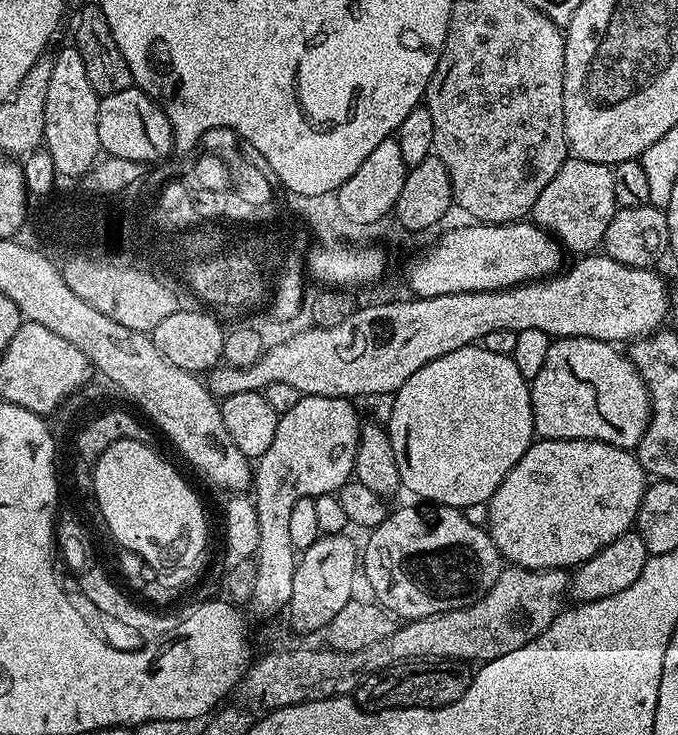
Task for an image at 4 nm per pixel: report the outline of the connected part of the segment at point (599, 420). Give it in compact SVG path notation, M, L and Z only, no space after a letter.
M562 336L553 339L550 350L546 353L546 363L542 365L542 370L538 370L538 374L530 381L532 390L532 426L537 437L546 440L597 440L598 442L606 442L610 446L618 446L619 448L635 449L640 440L646 434L648 422L652 418L652 400L648 396L648 388L644 384L638 370L632 361L628 359L623 351L620 352L615 343L607 340L596 340L593 336Z

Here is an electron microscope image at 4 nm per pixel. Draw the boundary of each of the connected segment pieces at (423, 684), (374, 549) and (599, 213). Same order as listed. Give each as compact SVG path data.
M421 658L370 674L356 687L354 699L364 711L375 713L391 708L441 708L466 694L473 675L473 669L459 660Z
M431 502L419 506L389 511L388 517L367 533L364 548L362 544L362 576L372 587L375 603L404 622L470 606L496 585L502 571L502 557L491 535L468 522L461 509Z
M569 158L550 178L546 190L538 194L538 202L534 202L530 216L540 228L544 228L565 249L579 254L592 254L603 245L606 226L610 226L610 218L614 218L617 210L614 198L614 174L612 168L598 162L586 162Z

